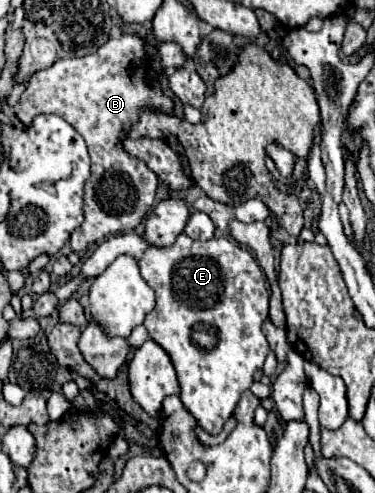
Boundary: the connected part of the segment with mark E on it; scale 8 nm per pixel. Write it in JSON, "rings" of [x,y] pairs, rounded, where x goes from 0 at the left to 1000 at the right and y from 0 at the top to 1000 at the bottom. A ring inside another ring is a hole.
{"rings":[[[483,473],[456,501],[397,501],[371,529],[371,550],[419,602],[413,627],[387,643],[381,659],[403,688],[456,724],[483,785],[477,805],[488,826],[520,846],[536,870],[579,882],[589,878],[600,854],[621,842],[643,797],[669,785],[680,748],[701,744],[712,716],[723,712],[707,680],[696,675],[696,659],[717,631],[712,562],[680,521],[616,485],[568,481],[557,489],[531,489],[499,481],[493,473]]]}

